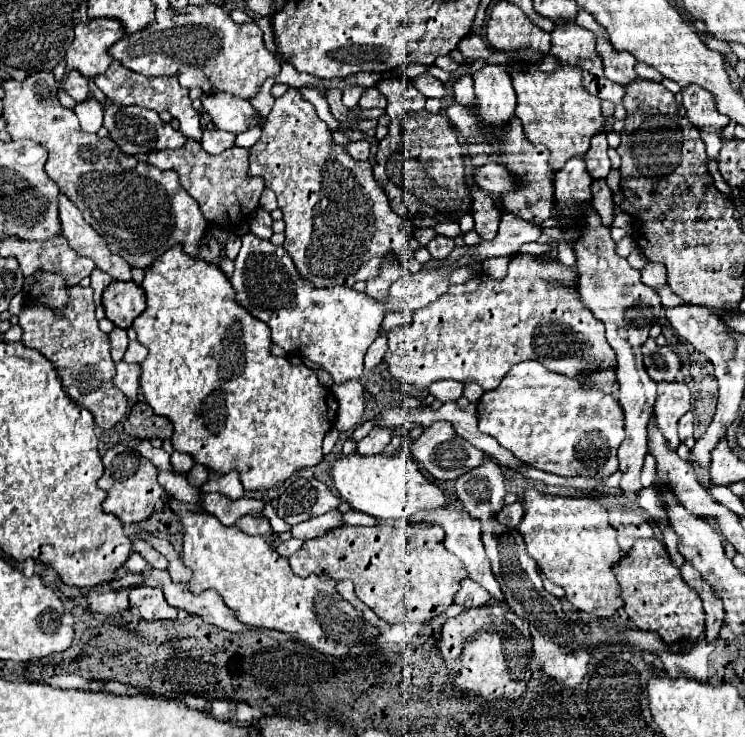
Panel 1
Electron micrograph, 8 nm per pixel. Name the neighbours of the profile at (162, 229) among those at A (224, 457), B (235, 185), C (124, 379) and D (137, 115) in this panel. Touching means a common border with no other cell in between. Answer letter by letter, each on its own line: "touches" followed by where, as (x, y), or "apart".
A: touches (167, 250)
B: touches (182, 187)
C: apart
D: touches (122, 150)

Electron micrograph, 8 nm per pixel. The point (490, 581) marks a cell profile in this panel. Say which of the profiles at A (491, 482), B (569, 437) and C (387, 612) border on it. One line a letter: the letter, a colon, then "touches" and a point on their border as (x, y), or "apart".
A: touches (472, 516)
B: apart
C: touches (452, 552)

